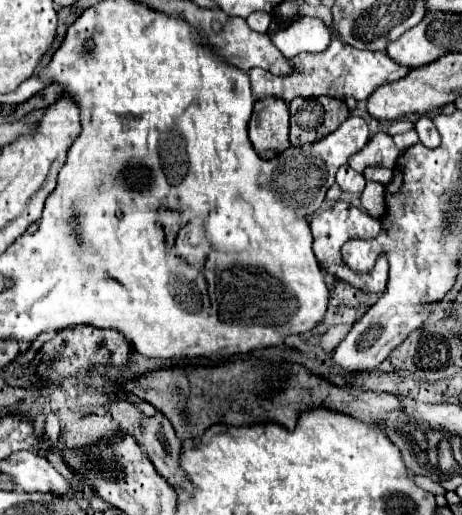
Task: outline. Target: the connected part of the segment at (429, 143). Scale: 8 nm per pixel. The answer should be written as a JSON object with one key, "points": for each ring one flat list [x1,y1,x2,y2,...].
{"points":[[420,117,420,119,416,121,414,129,416,129,418,137,420,137,420,143,424,143,426,147,436,147,436,145,440,145,440,135,438,135,434,123,432,123,428,117]]}

